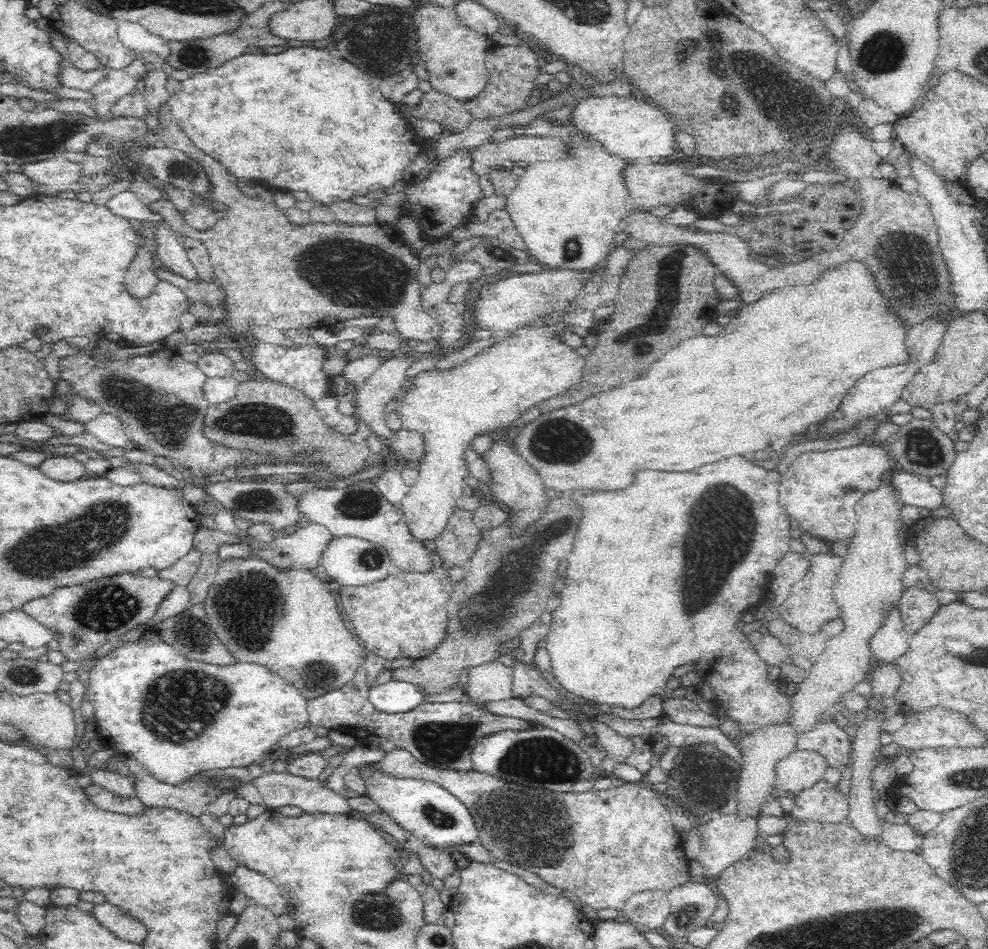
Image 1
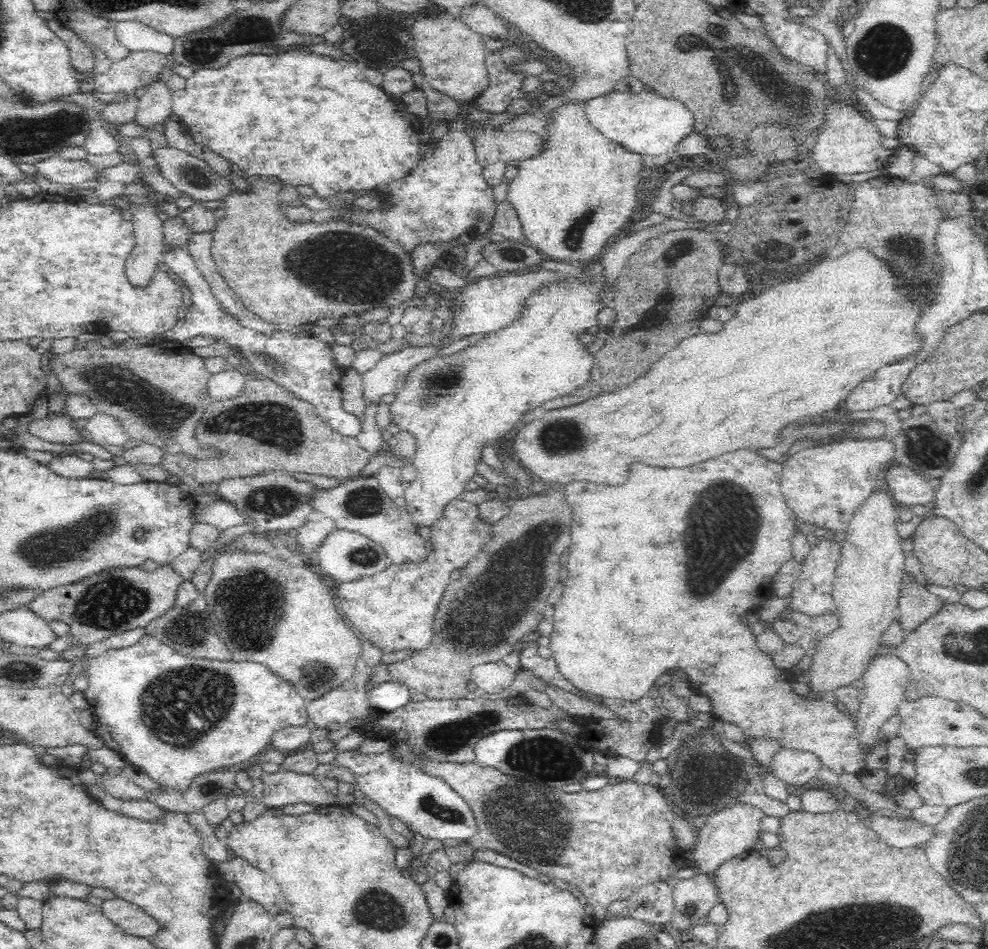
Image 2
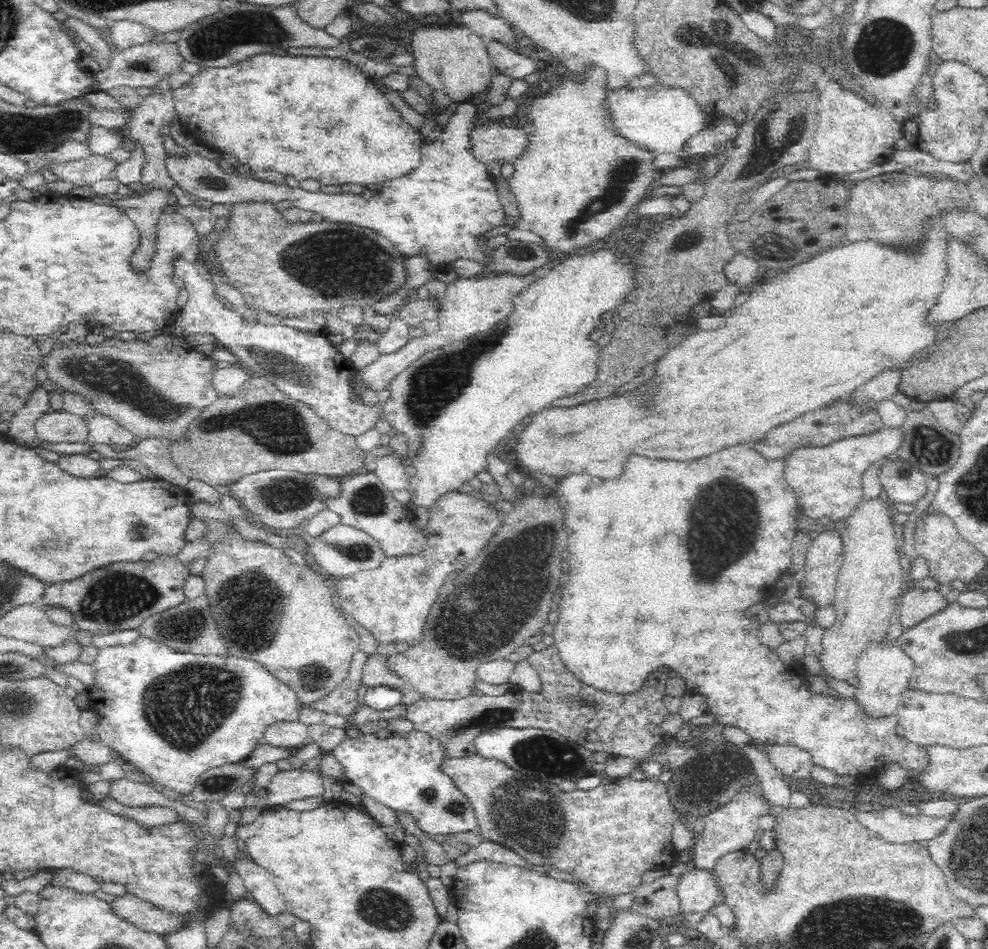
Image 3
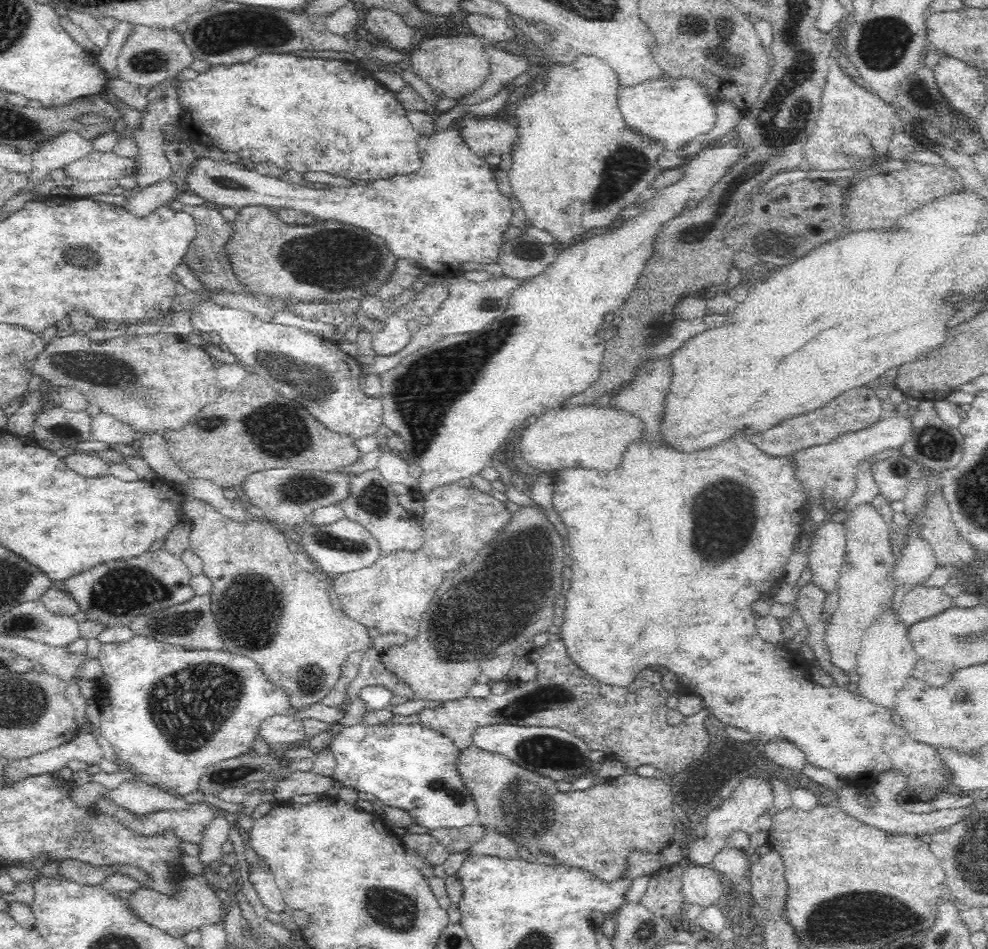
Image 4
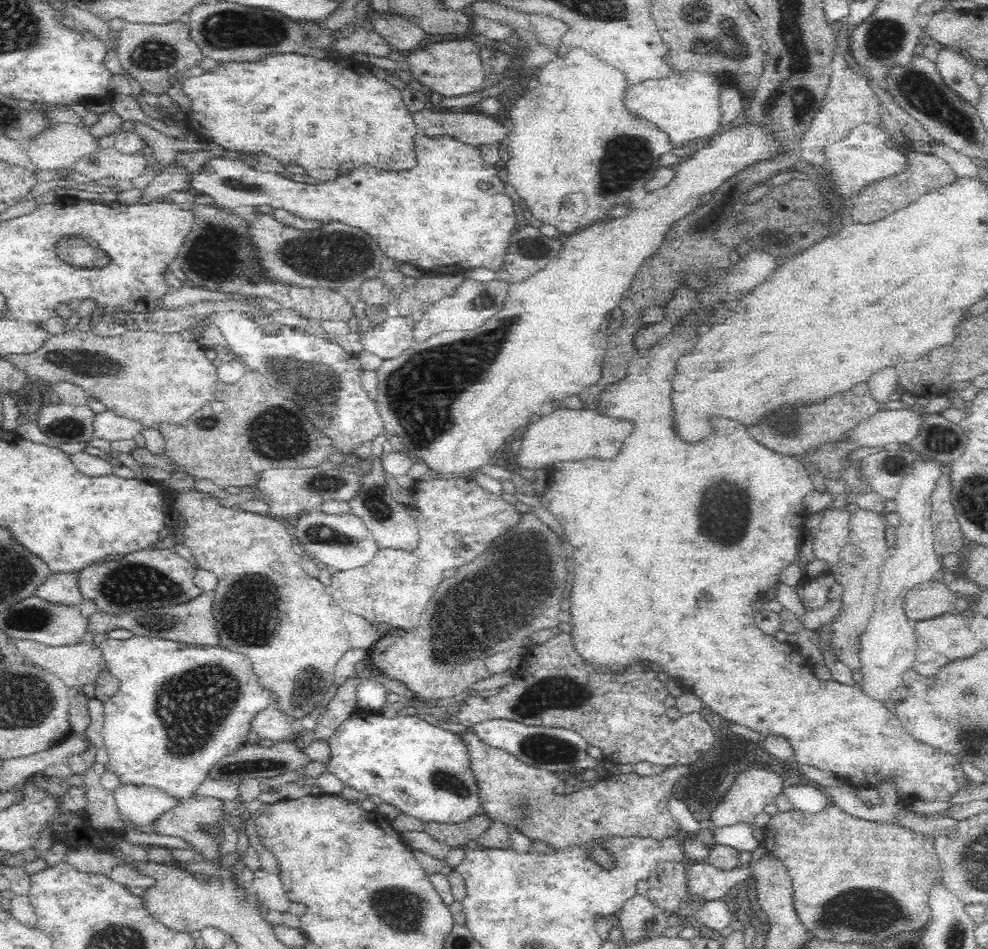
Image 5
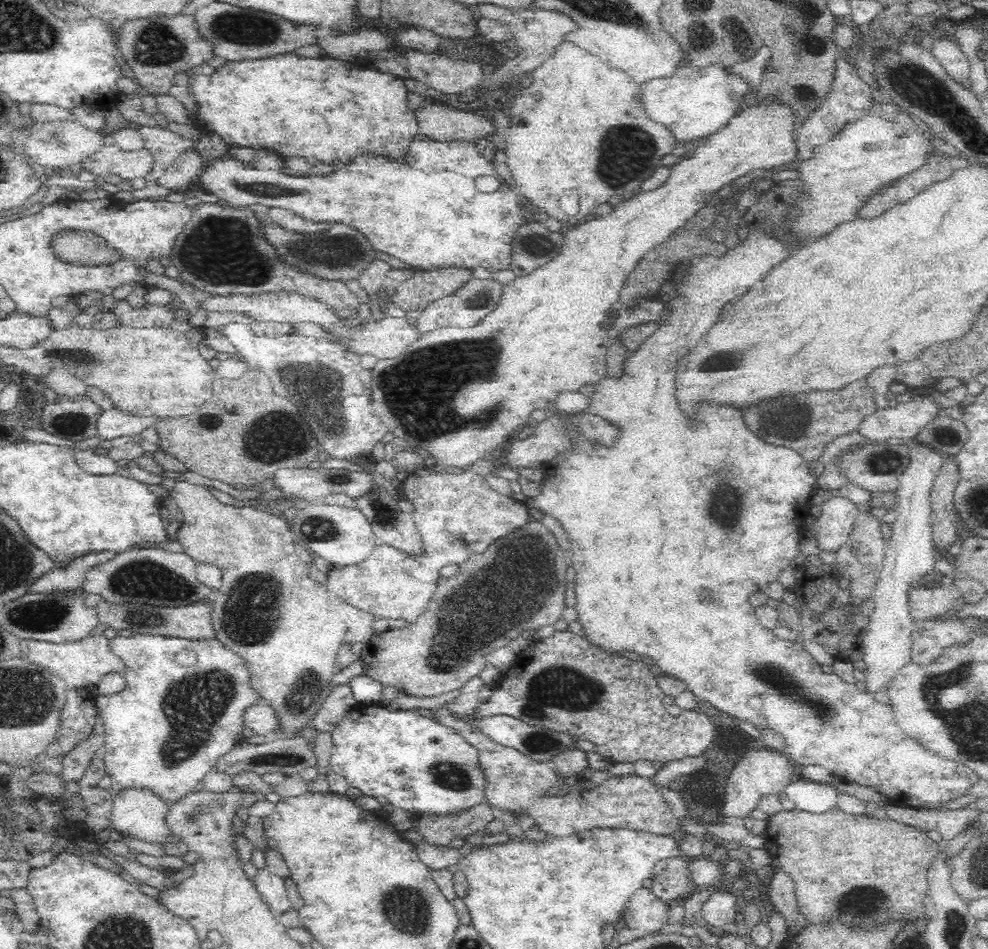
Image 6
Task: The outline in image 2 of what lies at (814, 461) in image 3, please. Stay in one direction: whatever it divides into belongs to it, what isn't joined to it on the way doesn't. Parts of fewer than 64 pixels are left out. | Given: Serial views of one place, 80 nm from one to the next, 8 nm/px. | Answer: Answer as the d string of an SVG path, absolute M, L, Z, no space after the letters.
M885 435L884 438L849 439L821 448L804 448L782 462L784 470L782 491L797 519L804 520L805 524L814 522L832 532L844 532L854 512L871 496L874 489L879 488L881 473L893 463L895 451L895 441Z

